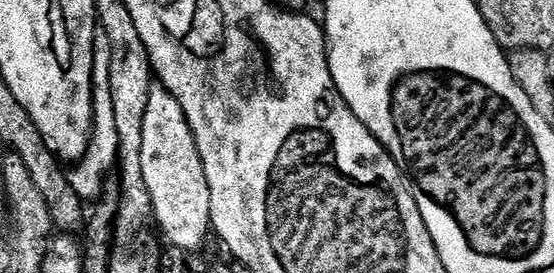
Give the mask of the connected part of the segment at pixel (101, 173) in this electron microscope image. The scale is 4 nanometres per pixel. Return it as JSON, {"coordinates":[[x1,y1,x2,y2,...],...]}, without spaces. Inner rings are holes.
{"coordinates":[[98,30,93,36,93,129,89,133,89,144,85,149,85,156,76,160,68,172,71,189,75,189,77,196,83,201,96,201,101,198,101,192,107,182,109,167,118,164,119,129,115,129,115,108,111,105,111,41,107,41,107,33]]}

